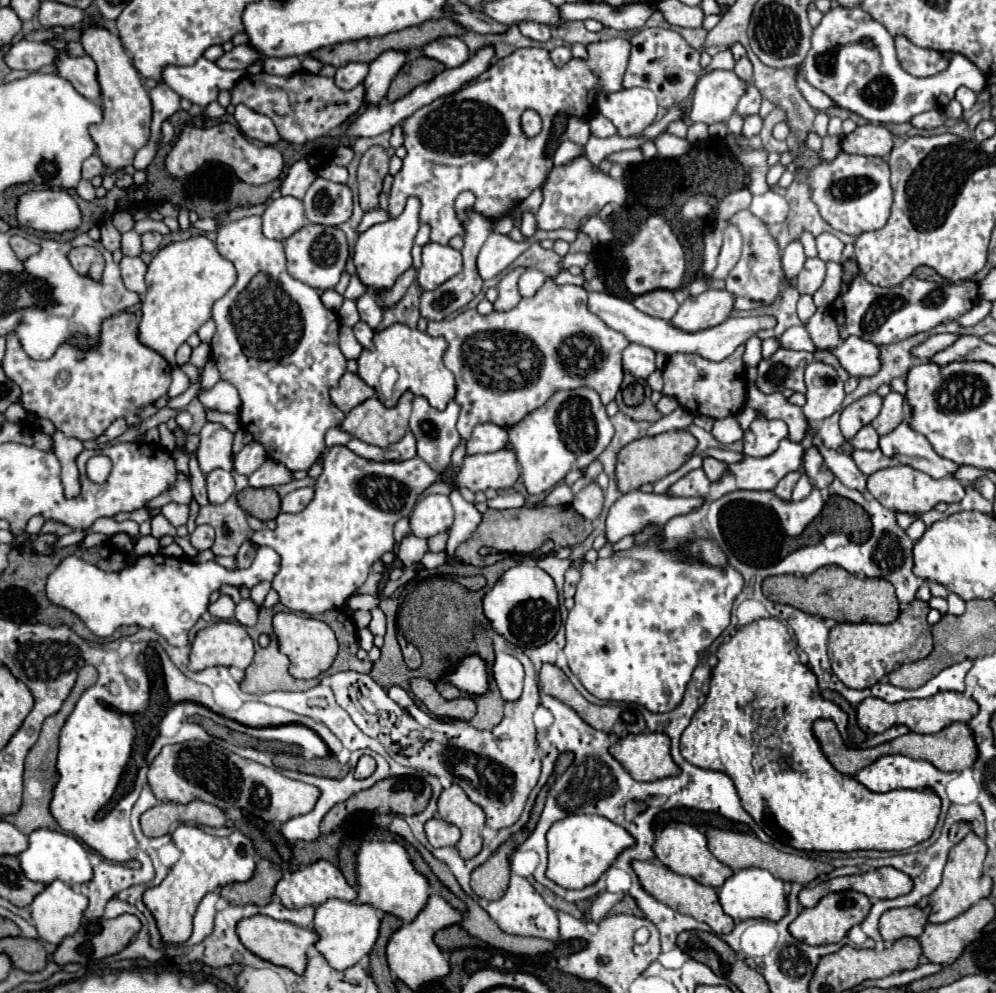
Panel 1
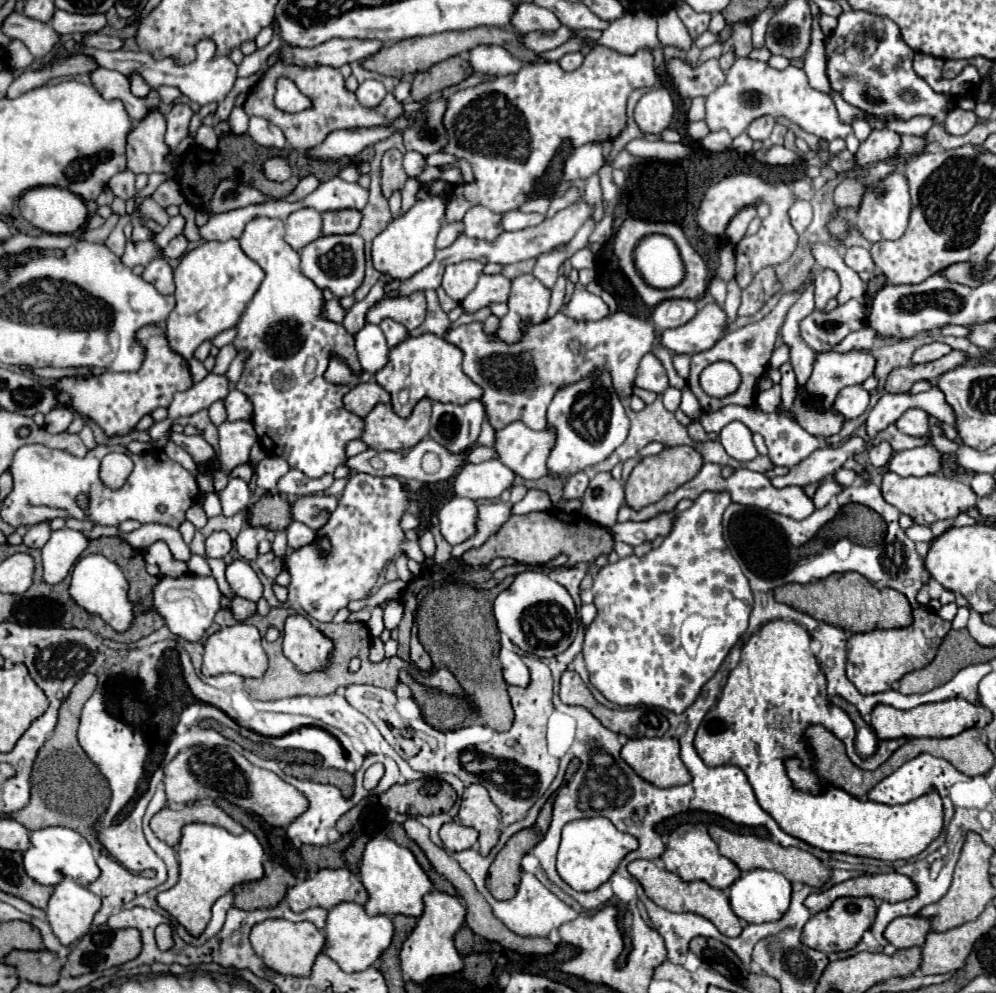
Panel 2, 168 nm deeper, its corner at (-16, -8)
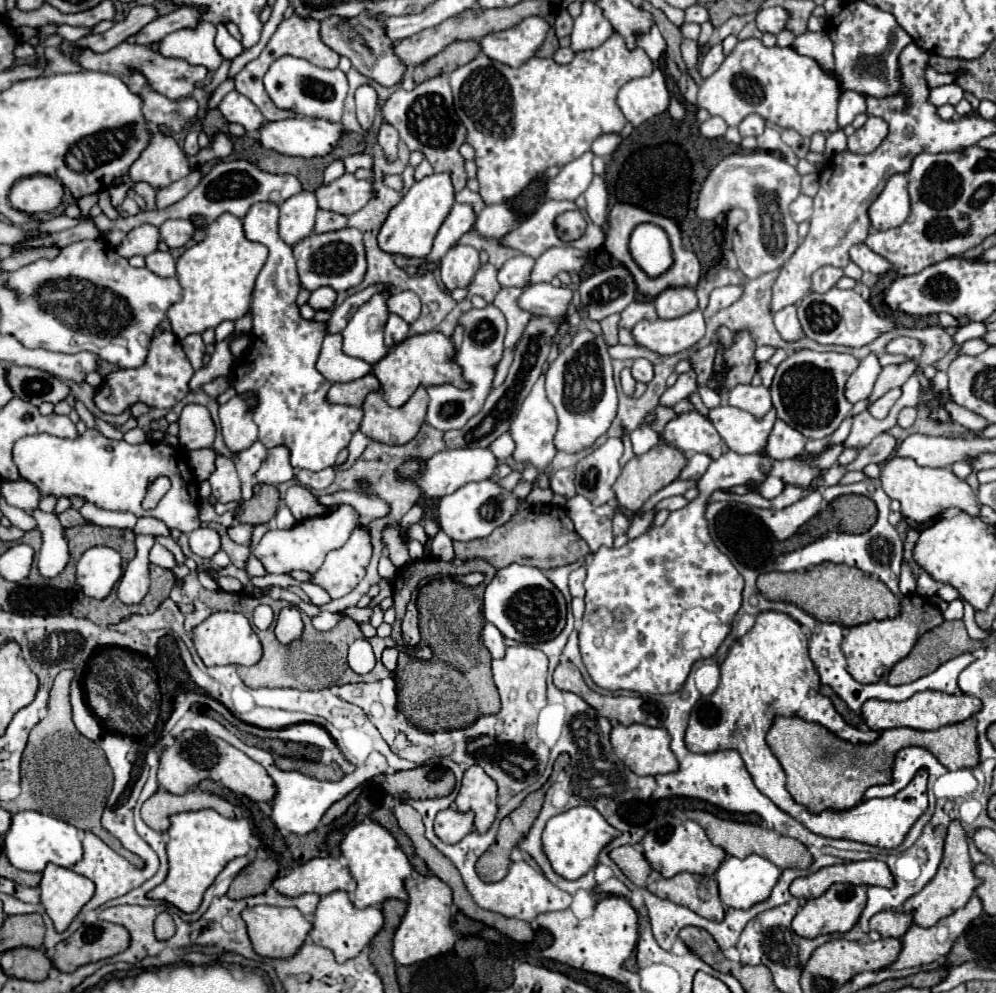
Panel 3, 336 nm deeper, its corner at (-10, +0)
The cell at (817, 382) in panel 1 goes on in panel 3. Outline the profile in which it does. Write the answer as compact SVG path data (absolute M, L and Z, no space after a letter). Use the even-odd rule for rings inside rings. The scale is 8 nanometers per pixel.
M874 354L866 356L862 360L862 364L852 372L852 376L848 378L846 382L846 390L844 390L844 396L848 402L856 404L858 400L864 400L870 396L872 388L874 388L874 382L880 374L880 364L878 364L878 358Z

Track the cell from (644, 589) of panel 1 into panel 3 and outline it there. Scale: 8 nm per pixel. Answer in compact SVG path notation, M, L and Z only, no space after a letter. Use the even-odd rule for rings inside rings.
M724 450L722 456L712 460L708 470L698 478L698 496L682 510L670 512L668 520L660 528L650 526L640 538L626 542L622 548L600 548L592 556L586 566L588 576L584 582L586 612L580 628L580 654L596 686L612 692L630 690L640 694L674 694L684 686L694 662L714 656L718 646L730 634L734 616L742 606L744 578L732 566L730 558L712 542L706 506L712 492L720 488L734 488L750 480L764 482L770 466L770 456L742 456L732 450Z

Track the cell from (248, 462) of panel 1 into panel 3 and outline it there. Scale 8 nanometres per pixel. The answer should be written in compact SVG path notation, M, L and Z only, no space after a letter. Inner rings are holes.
M270 448L266 460L262 462L260 470L256 472L256 482L278 486L282 482L288 482L294 478L294 468L290 466L290 456L286 448Z

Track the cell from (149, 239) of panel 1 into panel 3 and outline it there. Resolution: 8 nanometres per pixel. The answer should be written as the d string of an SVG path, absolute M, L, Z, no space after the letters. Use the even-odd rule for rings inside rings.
M166 220L160 226L160 238L168 244L168 248L180 248L192 238L194 230L196 226L190 220Z

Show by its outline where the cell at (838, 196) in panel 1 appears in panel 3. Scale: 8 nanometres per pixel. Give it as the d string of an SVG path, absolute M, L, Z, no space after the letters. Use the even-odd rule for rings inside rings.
M894 174L882 194L868 208L870 222L876 230L890 230L906 222L910 214L908 200L908 182L904 174Z

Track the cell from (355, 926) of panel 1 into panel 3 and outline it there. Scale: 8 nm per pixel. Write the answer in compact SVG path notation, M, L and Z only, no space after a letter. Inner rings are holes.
M332 892L324 898L320 898L320 904L314 912L314 928L310 932L310 938L328 950L334 952L336 962L346 962L350 958L356 958L368 944L370 940L382 930L384 926L384 916L380 906L370 906L370 908L356 908L346 892Z

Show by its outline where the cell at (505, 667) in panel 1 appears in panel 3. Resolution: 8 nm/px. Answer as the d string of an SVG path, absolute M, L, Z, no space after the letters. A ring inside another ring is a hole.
M484 624L484 630L482 630L482 640L486 644L486 648L490 650L492 658L504 658L506 654L506 644L504 644L504 636L500 634L500 630L494 626L494 624Z

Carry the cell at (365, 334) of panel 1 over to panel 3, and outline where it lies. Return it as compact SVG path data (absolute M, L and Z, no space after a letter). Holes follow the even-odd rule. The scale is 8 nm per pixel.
M386 294L372 296L372 300L358 308L348 326L342 330L344 352L348 356L360 358L368 364L376 364L386 356L386 344L382 336L388 318L386 298Z

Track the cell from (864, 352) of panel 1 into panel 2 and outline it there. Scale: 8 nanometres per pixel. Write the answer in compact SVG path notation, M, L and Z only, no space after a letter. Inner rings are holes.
M852 350L852 352L846 352L846 354L840 354L840 352L816 354L812 376L808 378L808 382L804 386L796 386L796 398L794 398L794 404L790 408L792 418L806 432L810 432L816 438L828 438L828 436L838 434L846 420L844 420L844 416L834 414L834 410L830 410L832 404L834 404L834 398L838 396L840 388L864 382L868 376L872 376L874 364L876 364L874 356L866 350Z

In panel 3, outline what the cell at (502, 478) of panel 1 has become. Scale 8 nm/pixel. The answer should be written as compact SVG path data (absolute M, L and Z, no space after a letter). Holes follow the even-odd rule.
M456 448L456 450L442 450L434 454L428 460L426 472L422 476L418 476L418 464L414 460L408 460L406 464L400 466L400 476L416 476L414 484L418 484L426 496L442 498L450 492L456 492L460 486L468 482L482 482L492 478L496 474L496 468L498 468L498 460L488 448Z

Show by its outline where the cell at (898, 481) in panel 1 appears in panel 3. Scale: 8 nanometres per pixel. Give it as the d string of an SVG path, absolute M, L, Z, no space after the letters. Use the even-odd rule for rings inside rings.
M890 458L888 462L882 464L882 474L880 482L884 492L902 504L902 514L916 524L930 522L936 518L940 512L946 508L958 508L964 510L970 516L976 516L980 512L980 504L972 488L968 486L966 480L960 480L950 468L922 468L910 458Z

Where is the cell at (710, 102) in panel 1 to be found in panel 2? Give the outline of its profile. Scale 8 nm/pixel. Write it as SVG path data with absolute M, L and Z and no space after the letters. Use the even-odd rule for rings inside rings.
M738 58L726 72L726 82L706 98L706 124L710 130L728 130L730 136L740 136L760 116L788 118L802 130L826 140L852 134L852 126L840 122L832 98L826 92L814 90L802 68L790 64L784 70L776 70L768 62Z

